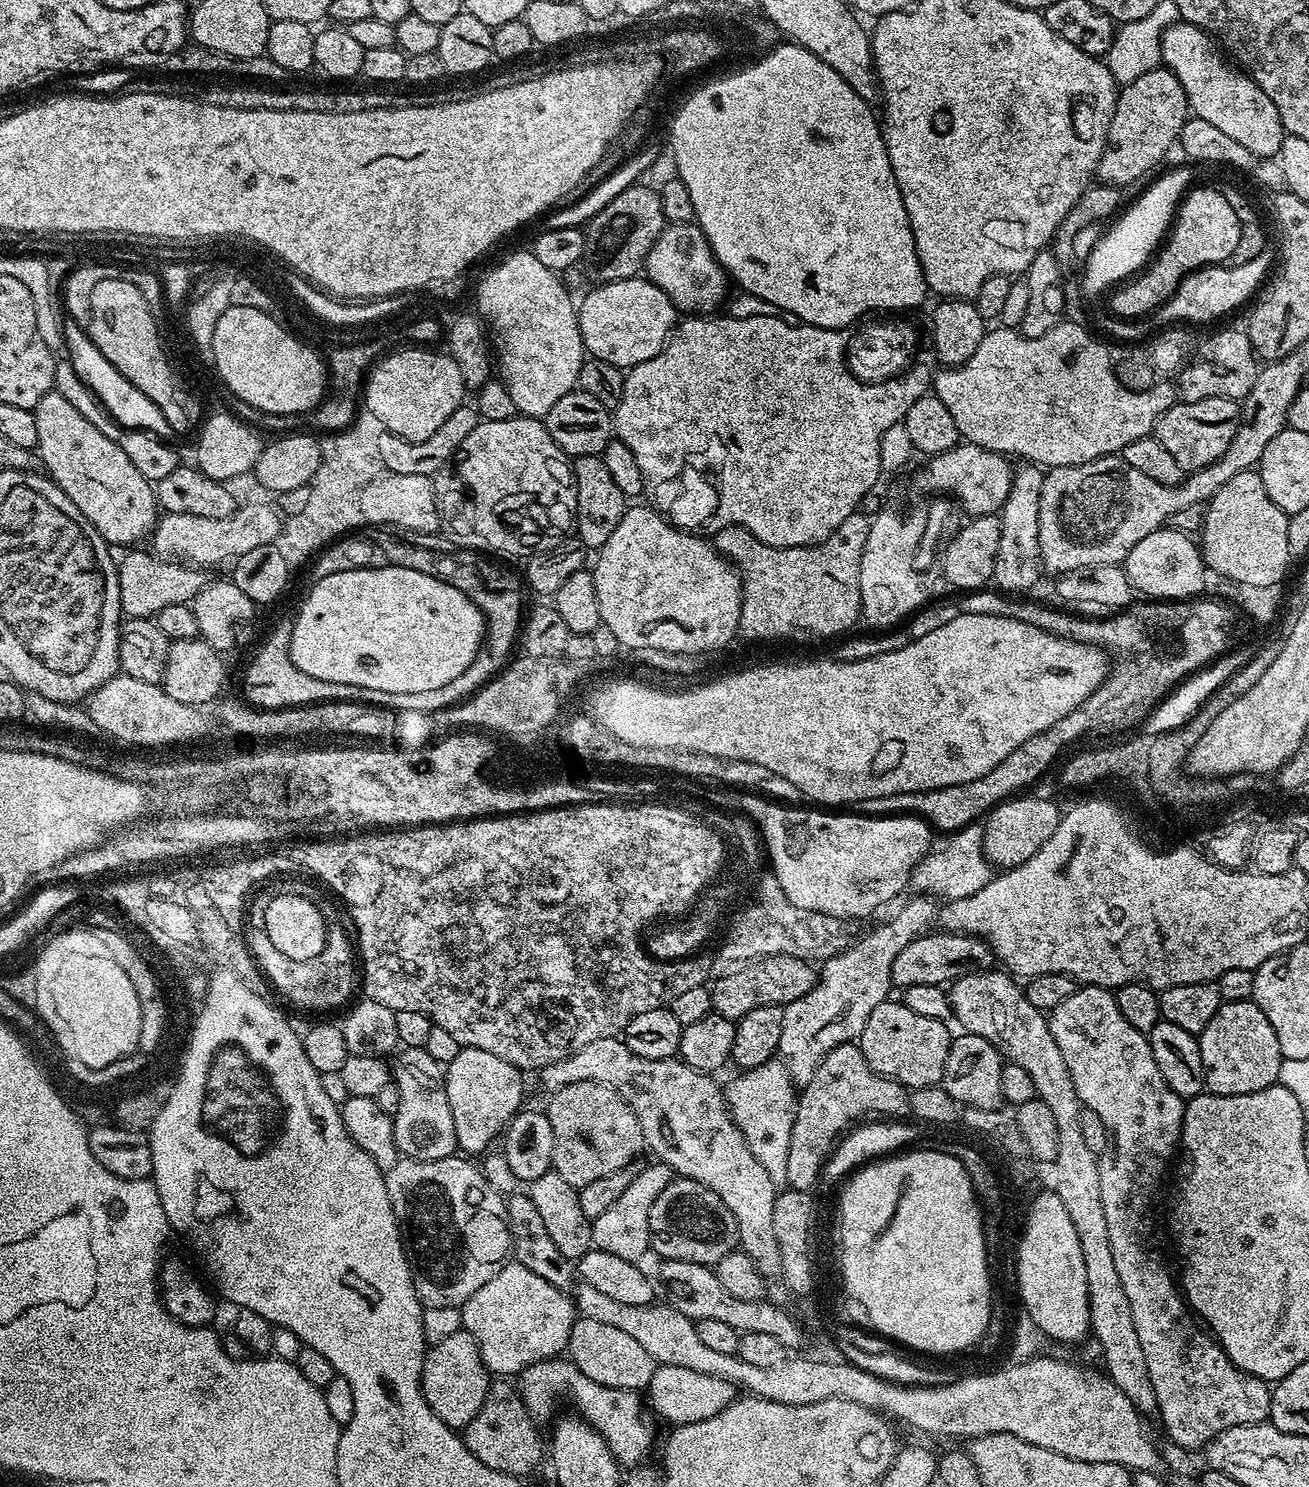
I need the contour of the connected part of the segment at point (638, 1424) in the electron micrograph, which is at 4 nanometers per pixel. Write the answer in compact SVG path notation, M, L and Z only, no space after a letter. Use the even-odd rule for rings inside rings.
M568 1358L534 1362L518 1377L518 1391L533 1420L543 1422L552 1416L560 1399L569 1400L577 1408L579 1419L585 1420L610 1446L617 1464L640 1466L652 1448L653 1421L646 1415L646 1404L639 1391L631 1392L614 1386L602 1386L594 1378L586 1378L582 1370Z

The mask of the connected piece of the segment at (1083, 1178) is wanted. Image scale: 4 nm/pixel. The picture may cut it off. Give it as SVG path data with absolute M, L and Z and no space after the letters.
M992 971L968 972L951 981L947 993L952 1004L952 1016L964 1027L961 1029L967 1035L986 1038L986 1042L993 1044L1007 1063L1022 1066L1022 1070L1034 1078L1036 1099L1050 1106L1058 1130L1054 1190L1058 1198L1062 1198L1062 1206L1066 1206L1070 1222L1074 1222L1078 1246L1082 1246L1091 1339L1096 1339L1104 1355L1102 1368L1114 1386L1130 1398L1137 1412L1155 1413L1156 1399L1154 1386L1150 1386L1150 1374L1146 1370L1146 1354L1142 1354L1142 1345L1134 1330L1134 1314L1130 1314L1130 1302L1126 1299L1126 1290L1122 1290L1118 1269L1114 1267L1114 1254L1110 1254L1110 1234L1106 1234L1106 1214L1102 1210L1102 1186L1098 1186L1100 1161L1086 1147L1078 1123L1082 1107L1078 1090L1074 1090L1074 1082L1070 1082L1070 1070L1066 1070L1062 1050L1058 1050L1058 1042L1054 1042L1054 1034L1050 1034L1048 1016L1030 1006L1023 987L1019 983L1016 985L1017 981L1007 971Z

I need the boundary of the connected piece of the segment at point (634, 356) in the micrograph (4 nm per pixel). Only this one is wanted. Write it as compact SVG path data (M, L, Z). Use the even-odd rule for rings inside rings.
M635 275L629 280L597 283L592 287L596 288L590 289L578 304L580 333L588 356L627 370L662 351L678 323L678 309L653 280Z

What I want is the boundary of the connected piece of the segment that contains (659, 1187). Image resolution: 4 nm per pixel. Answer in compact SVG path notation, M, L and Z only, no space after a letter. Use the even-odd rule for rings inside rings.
M651 1162L644 1164L634 1182L626 1186L626 1191L618 1197L614 1206L609 1206L603 1214L592 1221L592 1248L606 1250L606 1254L618 1254L618 1258L626 1258L633 1262L643 1261L644 1255L649 1255L652 1243L652 1231L650 1230L650 1206L670 1186L674 1179L674 1173L669 1164Z

